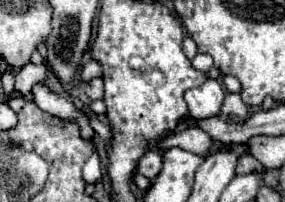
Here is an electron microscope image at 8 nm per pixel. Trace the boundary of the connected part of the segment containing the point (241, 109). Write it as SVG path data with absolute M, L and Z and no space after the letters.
M228 92L218 116L224 118L226 122L242 122L248 116L248 106L242 102L240 94L230 94Z

